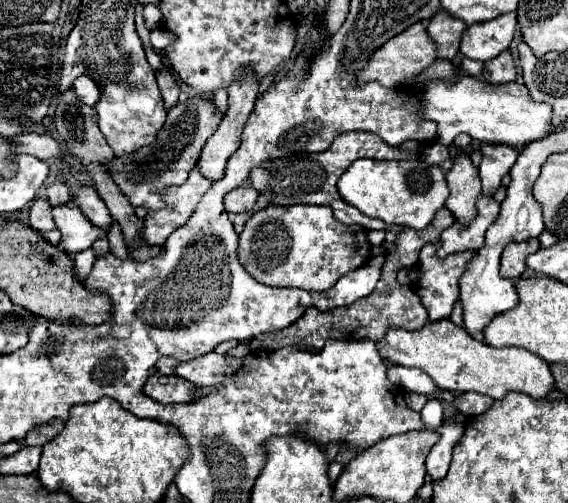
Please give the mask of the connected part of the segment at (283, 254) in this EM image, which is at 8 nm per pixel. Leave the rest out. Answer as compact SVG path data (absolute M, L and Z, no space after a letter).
M270 205L254 213L240 233L238 259L260 283L272 287L300 287L326 291L344 273L358 269L370 257L366 231L358 225L342 225L326 205Z

